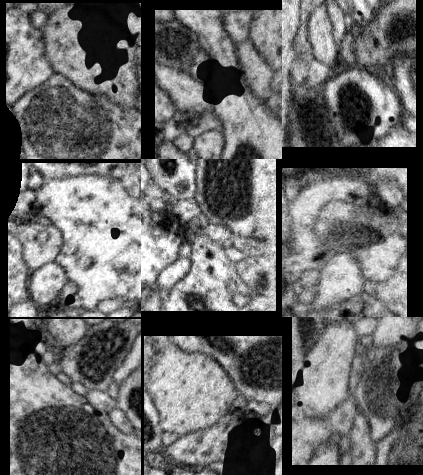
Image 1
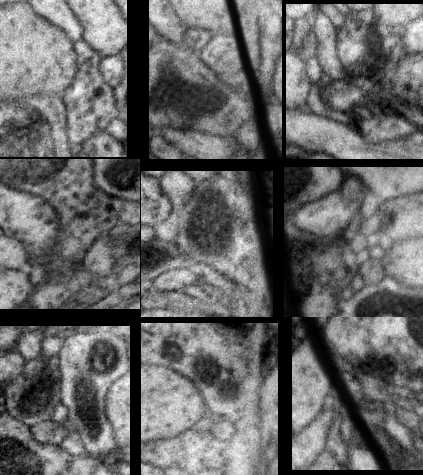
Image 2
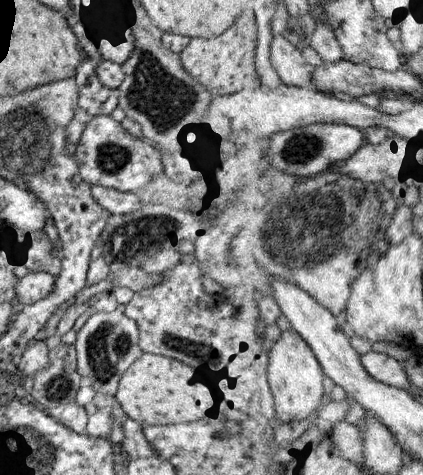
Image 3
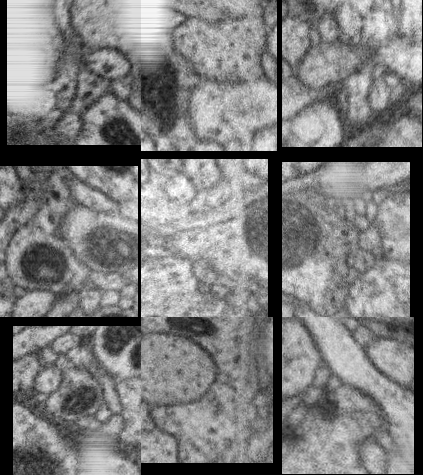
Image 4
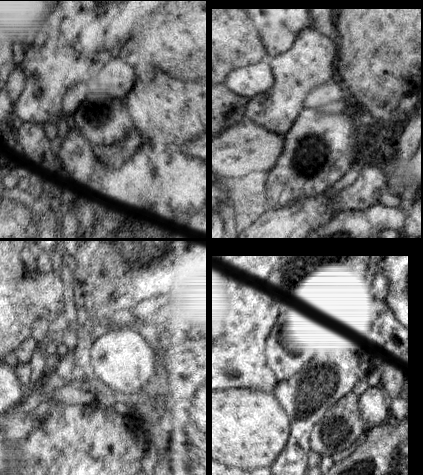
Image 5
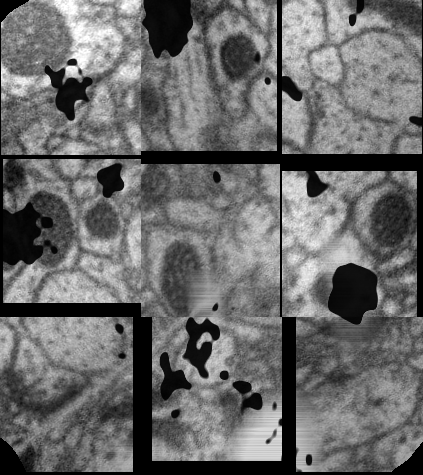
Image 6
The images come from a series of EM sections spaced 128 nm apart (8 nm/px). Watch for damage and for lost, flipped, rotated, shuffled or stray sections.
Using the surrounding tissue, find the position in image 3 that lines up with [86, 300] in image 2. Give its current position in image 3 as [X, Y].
[89, 303]

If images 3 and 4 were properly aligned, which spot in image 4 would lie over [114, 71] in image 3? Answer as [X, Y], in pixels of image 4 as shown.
[112, 59]

